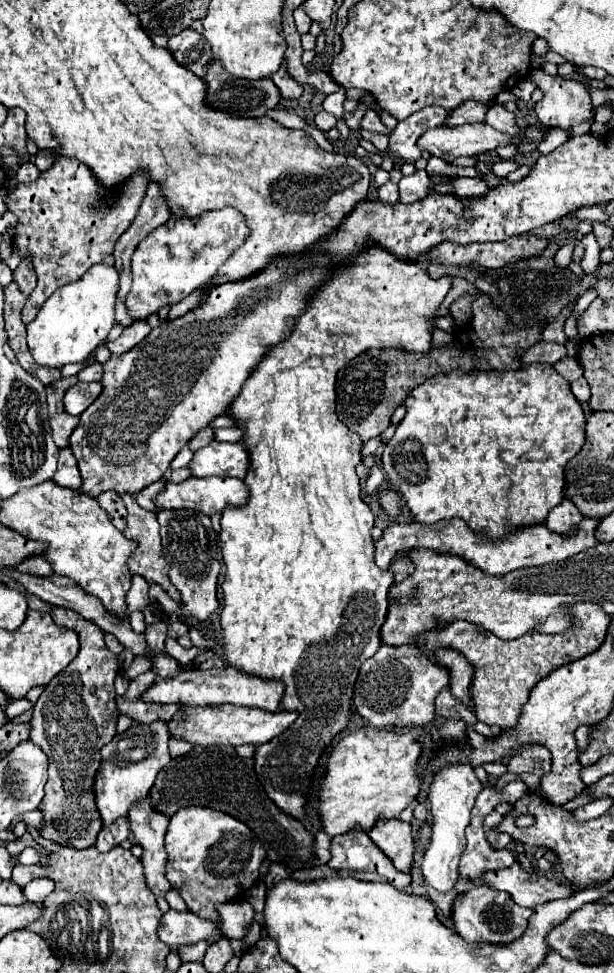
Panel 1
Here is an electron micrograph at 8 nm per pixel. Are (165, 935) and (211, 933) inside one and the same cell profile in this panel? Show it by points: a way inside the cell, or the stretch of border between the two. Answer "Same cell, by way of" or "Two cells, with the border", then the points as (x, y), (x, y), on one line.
Same cell, by way of (187, 939)

